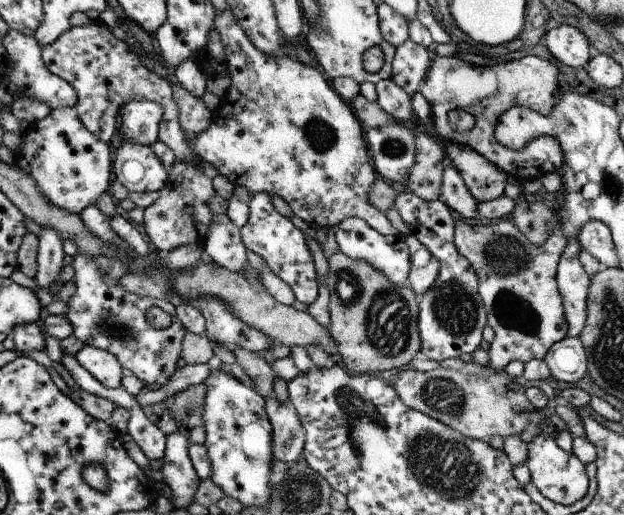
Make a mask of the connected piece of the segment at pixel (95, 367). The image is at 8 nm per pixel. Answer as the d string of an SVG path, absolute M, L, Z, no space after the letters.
M84 346L76 355L78 363L107 388L122 387L122 363L115 354L94 346Z

